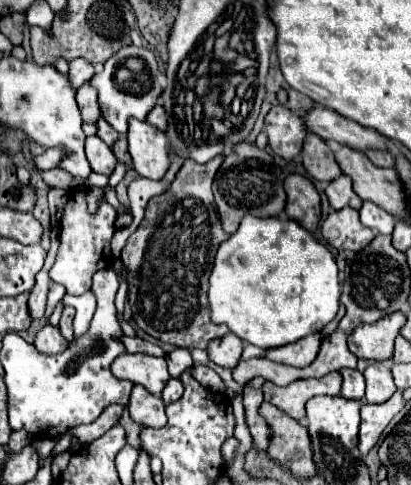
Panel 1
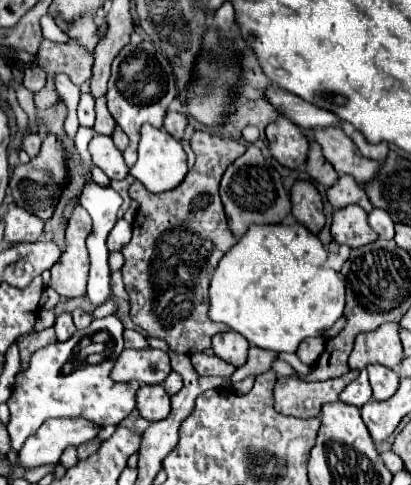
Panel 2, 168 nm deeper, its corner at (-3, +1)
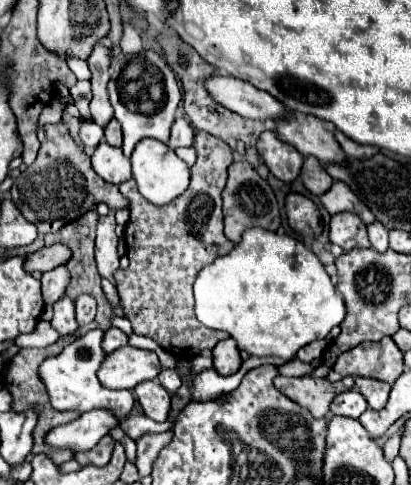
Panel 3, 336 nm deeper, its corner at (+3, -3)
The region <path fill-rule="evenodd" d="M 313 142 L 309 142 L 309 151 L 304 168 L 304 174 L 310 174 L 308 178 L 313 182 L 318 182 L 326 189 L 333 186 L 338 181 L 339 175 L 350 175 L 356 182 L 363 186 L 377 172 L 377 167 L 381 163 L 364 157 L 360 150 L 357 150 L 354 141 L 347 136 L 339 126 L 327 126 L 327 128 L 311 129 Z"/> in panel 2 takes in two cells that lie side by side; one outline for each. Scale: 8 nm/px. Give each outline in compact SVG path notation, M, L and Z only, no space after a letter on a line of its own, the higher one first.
M339 126L311 129L313 142L317 142L324 158L332 164L338 175L350 175L363 186L377 172L381 163L364 157L354 141Z
M309 142L309 151L304 168L304 174L310 174L308 178L313 182L318 182L326 189L333 186L338 181L338 172L332 164L324 158L320 145L317 142Z

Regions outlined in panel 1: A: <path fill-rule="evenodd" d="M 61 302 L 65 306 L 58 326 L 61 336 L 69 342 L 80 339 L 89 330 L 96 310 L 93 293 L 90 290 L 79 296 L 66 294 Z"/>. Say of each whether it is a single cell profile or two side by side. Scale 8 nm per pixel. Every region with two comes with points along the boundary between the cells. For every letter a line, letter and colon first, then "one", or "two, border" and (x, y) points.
A: two, border (65, 306), (70, 305), (74, 310), (71, 324), (71, 332), (74, 339)

